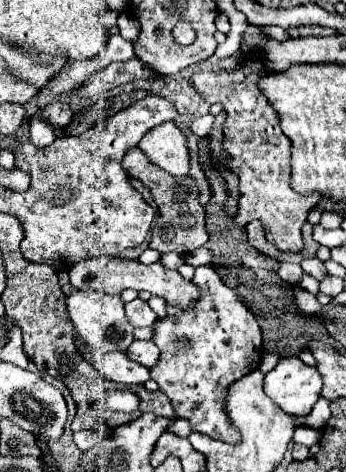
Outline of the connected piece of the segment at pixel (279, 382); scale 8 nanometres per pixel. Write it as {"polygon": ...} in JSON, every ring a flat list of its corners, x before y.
{"polygon":[[282,358,274,370,264,378,264,392,290,416,310,414,314,402,320,398,322,378,314,366,306,366,300,358]]}

